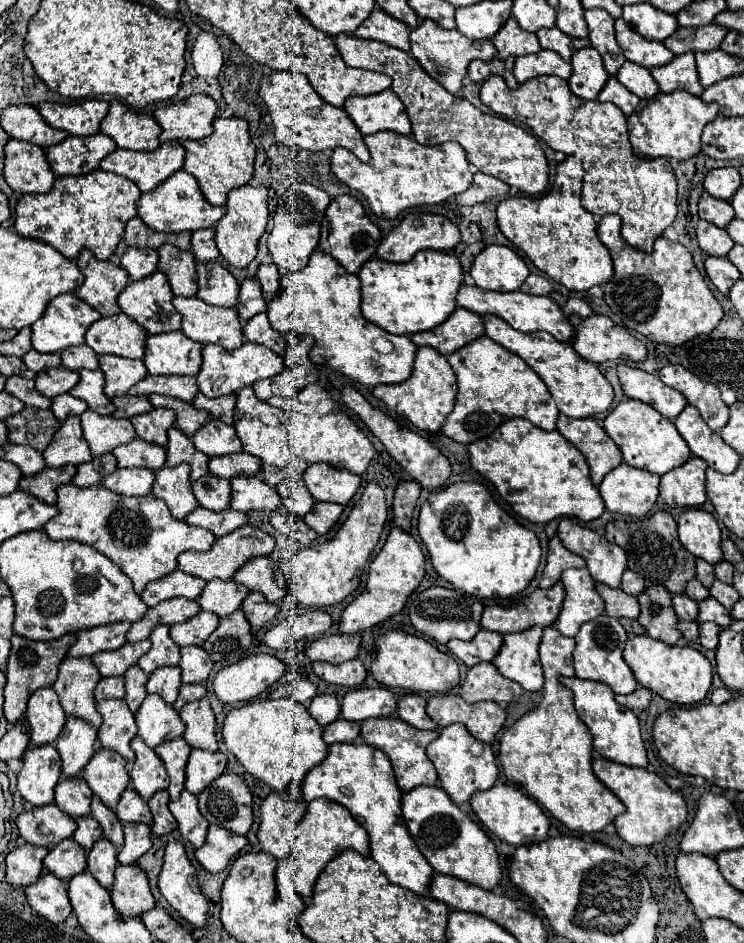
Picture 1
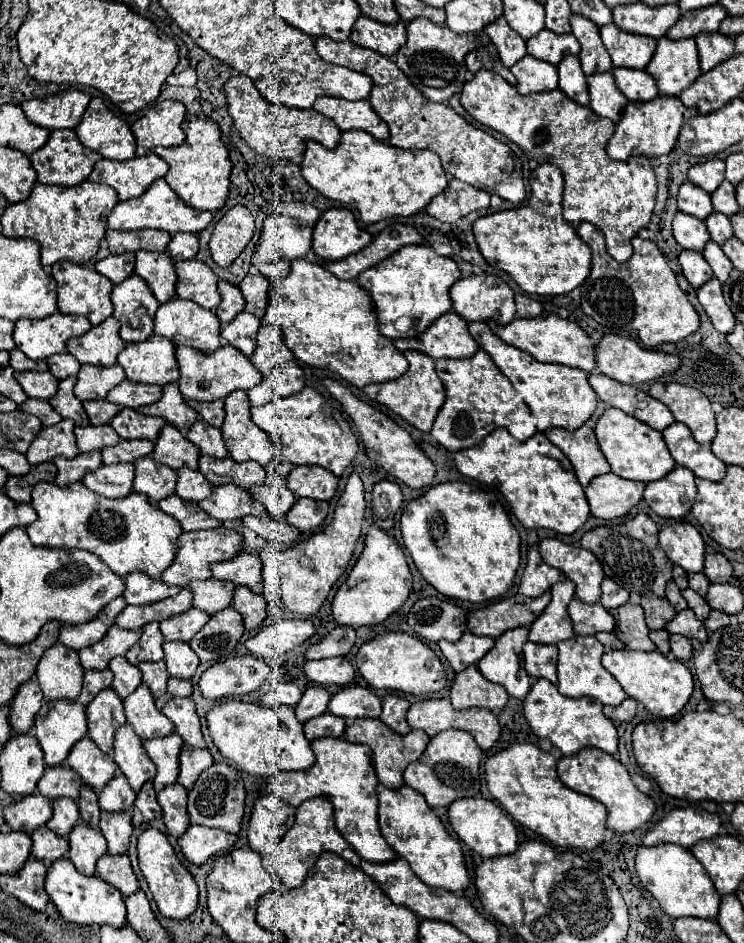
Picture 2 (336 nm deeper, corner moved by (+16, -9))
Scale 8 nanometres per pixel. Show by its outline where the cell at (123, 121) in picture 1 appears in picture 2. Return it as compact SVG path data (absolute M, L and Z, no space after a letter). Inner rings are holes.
M100 97L90 101L76 135L84 147L96 149L106 159L132 159L136 151L128 123L116 117Z

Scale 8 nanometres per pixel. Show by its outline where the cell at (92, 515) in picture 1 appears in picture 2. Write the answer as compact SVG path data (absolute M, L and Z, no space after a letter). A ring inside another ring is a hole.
M38 483L32 491L32 507L38 519L26 527L26 533L34 545L86 549L120 577L140 571L160 579L160 573L174 561L178 537L182 535L180 523L174 517L168 517L156 505L150 505L142 493L134 491L122 499L106 499L82 483L70 483L68 487Z

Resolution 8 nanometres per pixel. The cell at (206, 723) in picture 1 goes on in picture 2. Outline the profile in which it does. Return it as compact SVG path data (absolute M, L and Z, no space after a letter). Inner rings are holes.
M190 697L186 699L170 699L162 713L174 723L174 731L182 737L182 741L190 747L204 749L204 739L200 731L200 719L194 709L194 701Z

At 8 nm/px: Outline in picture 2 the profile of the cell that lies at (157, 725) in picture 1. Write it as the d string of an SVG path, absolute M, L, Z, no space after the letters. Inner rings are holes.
M140 685L130 697L124 699L124 713L128 725L132 725L134 733L142 741L164 737L174 731L172 723L162 715L162 711L156 709L154 697L146 685Z

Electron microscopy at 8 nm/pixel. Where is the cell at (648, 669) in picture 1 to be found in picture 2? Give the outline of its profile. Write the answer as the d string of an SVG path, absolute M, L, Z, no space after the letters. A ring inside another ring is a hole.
M630 649L608 651L602 657L602 665L614 675L614 679L622 685L628 697L636 699L652 715L662 717L662 719L678 715L682 707L688 703L692 689L694 689L694 679L692 679L690 669L678 659L676 661L666 659L660 651L652 651L652 653L630 651Z

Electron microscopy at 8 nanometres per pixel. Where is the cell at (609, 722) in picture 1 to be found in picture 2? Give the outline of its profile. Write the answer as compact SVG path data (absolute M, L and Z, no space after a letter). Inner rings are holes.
M538 679L524 701L524 715L526 715L526 721L532 727L532 731L538 737L548 737L552 741L552 745L556 745L564 755L574 755L576 751L582 751L586 747L596 747L610 755L618 753L616 727L602 713L602 703L596 699L564 697L558 693L556 685L552 685L546 679Z

